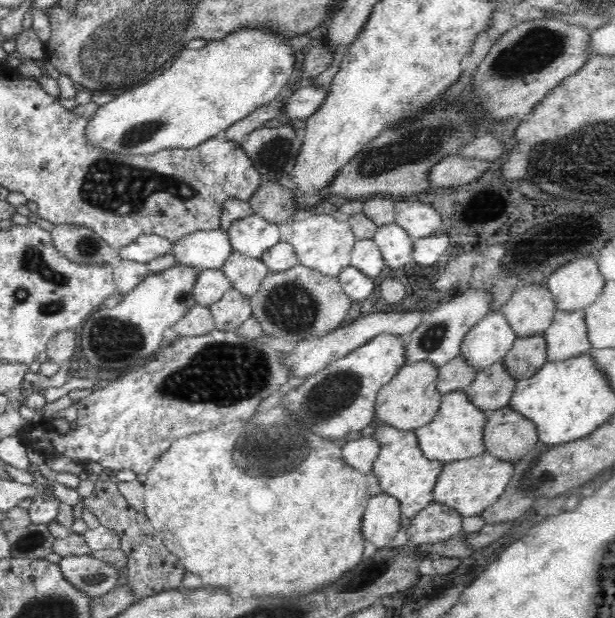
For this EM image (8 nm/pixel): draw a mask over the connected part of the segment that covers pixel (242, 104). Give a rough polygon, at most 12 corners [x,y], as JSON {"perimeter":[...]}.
{"perimeter":[[239,27],[99,106],[88,141],[192,148],[272,102],[296,50]]}

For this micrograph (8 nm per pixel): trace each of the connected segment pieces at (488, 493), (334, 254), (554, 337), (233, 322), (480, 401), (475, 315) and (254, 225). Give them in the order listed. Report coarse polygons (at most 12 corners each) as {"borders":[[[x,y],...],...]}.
{"borders":[[[488,451],[445,463],[433,500],[463,517],[500,498],[515,464]],[[330,214],[292,221],[299,264],[335,277],[357,237]],[[557,310],[543,333],[550,361],[591,348],[585,310]],[[234,287],[209,306],[215,329],[236,332],[253,316]],[[503,361],[479,371],[464,391],[490,413],[516,384]],[[467,289],[408,335],[407,364],[439,368],[490,314],[492,297]],[[256,214],[225,231],[254,259],[280,242],[280,228]]]}

